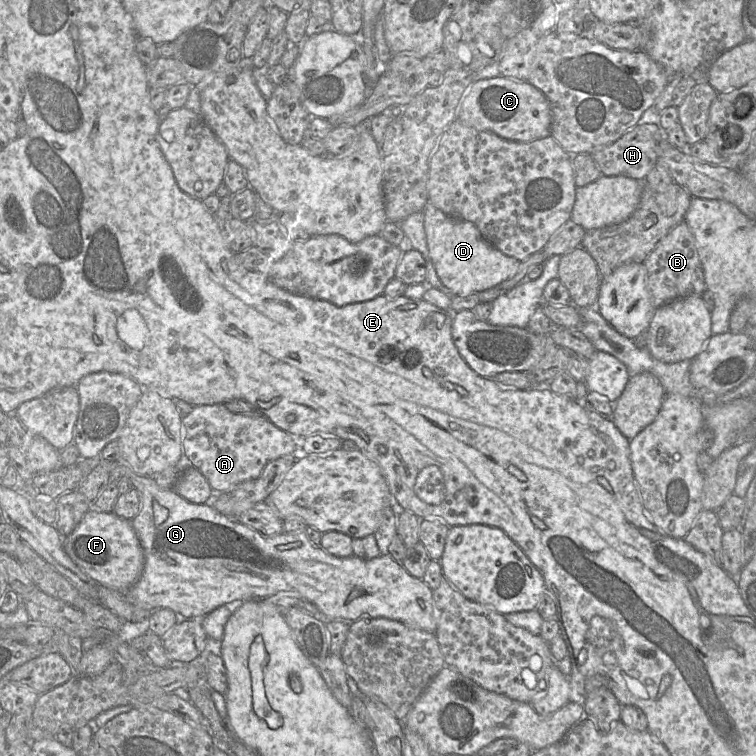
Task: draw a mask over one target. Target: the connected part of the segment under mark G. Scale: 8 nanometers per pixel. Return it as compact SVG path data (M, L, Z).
M98 456L81 459L77 464L84 472L84 478L95 466L101 466L111 475L127 478L139 492L141 508L130 522L144 553L144 566L138 581L125 593L136 607L147 611L167 608L181 618L201 619L227 603L264 599L281 591L290 591L313 603L329 621L351 623L362 618L387 618L428 632L436 631L437 611L433 590L422 579L411 576L401 563L388 554L372 559L361 559L353 555L336 557L320 546L313 545L303 531L264 536L219 513L211 504L191 503L174 489L160 487L152 477L135 473L121 461L103 460Z

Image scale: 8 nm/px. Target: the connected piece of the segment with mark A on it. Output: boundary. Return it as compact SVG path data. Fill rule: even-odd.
M213 404L213 405L196 405L192 407L192 410L185 416L182 417L182 426L183 426L183 439L182 439L182 455L185 455L187 460L190 462L190 466L196 468L207 480L211 489L214 493L223 493L229 491L239 485L240 483L254 479L259 476L264 466L275 459L278 459L283 456L292 456L295 451L295 441L291 438L290 434L279 429L273 425L265 416L263 415L242 415L236 414L229 411L222 404Z

